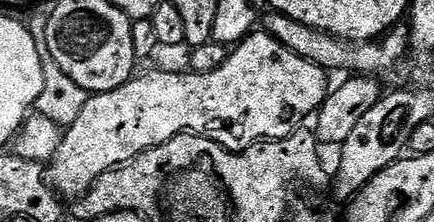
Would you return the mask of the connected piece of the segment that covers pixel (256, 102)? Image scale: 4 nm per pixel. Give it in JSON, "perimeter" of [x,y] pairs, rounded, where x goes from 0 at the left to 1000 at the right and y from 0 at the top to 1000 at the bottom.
{"perimeter":[[[583,140],[528,234],[525,261],[500,311],[482,329],[426,320],[341,329],[334,347],[313,338],[263,410],[210,423],[180,536],[145,586],[141,658],[115,730],[115,811],[141,892],[187,892],[240,775],[306,725],[341,671],[382,649],[426,590],[500,635],[535,689],[555,689],[599,640],[645,635],[684,595],[682,545],[717,532],[735,495],[760,414],[756,347],[749,311],[714,284],[714,266],[696,266],[696,248],[677,248],[668,212],[650,212],[650,194],[620,149]]]}

